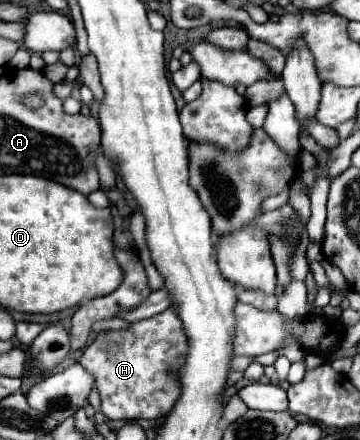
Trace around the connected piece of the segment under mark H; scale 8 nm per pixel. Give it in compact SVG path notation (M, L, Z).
M175 307L167 311L133 323L125 331L103 331L95 337L95 341L85 349L81 357L81 365L93 373L95 385L101 393L101 411L107 419L159 419L171 411L171 405L179 399L179 379L171 377L171 369L179 369L183 365L183 353L187 351L187 335L183 333L183 325Z

